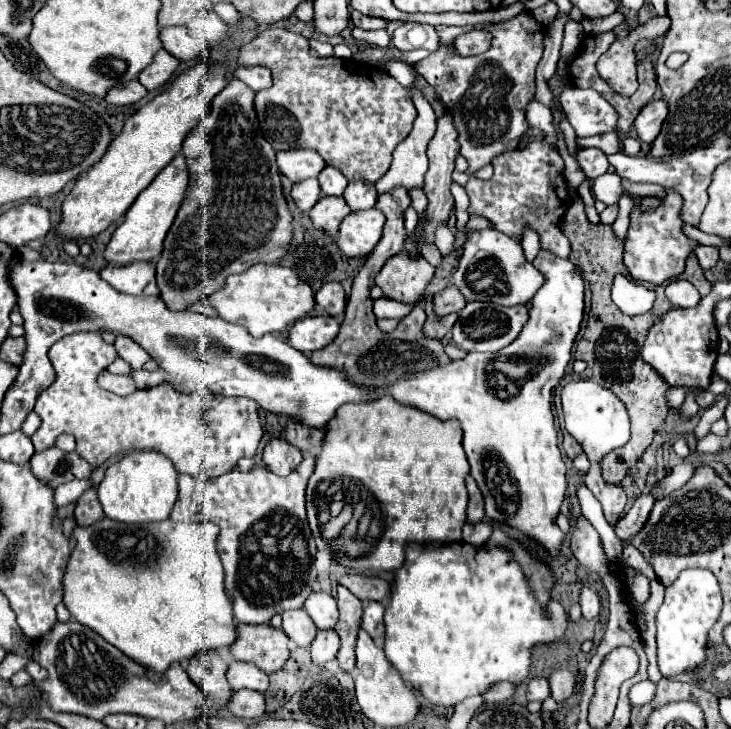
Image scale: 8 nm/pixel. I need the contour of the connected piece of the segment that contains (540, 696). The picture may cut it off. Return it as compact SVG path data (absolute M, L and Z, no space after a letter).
M531 678L527 684L527 700L543 702L549 696L549 684L545 678Z

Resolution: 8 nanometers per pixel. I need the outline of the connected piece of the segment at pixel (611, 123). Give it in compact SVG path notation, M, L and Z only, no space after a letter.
M559 60L557 70L563 74L565 80L565 90L561 92L561 106L577 138L615 130L617 112L613 110L613 106L595 90L575 88L567 80L567 60Z

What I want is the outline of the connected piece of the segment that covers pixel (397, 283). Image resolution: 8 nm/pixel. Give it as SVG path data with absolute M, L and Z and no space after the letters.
M401 252L387 260L383 270L375 276L375 286L381 288L383 298L417 306L433 276L435 268L427 264L423 256L411 260L407 252Z

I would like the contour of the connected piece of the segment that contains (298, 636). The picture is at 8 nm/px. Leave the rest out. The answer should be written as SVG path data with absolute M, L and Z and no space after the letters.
M285 610L283 630L297 646L303 646L303 648L307 648L317 634L315 624L311 624L311 618L307 616L305 610Z

